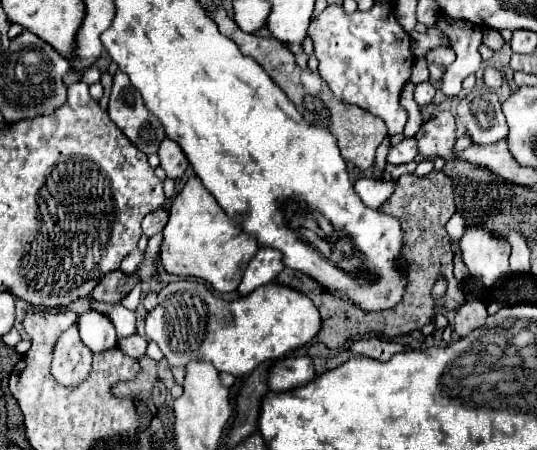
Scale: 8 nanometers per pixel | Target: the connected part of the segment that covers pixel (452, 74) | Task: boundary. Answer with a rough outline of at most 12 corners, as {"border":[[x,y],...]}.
{"border":[[440,18],[456,60],[440,80],[446,96],[482,68],[482,30]]}

